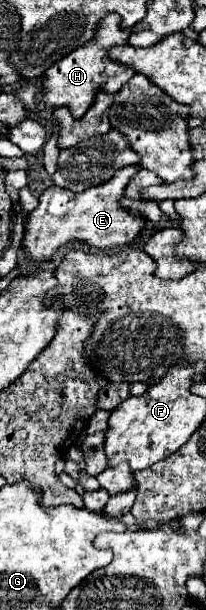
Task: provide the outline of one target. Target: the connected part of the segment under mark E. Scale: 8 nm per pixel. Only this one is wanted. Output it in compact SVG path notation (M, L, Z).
M134 164L132 168L120 168L112 180L86 188L84 192L72 192L66 188L50 186L40 194L38 206L30 212L28 224L26 224L26 236L24 236L24 250L32 260L48 260L56 248L68 244L70 240L86 242L94 248L106 250L114 246L124 246L134 240L134 236L144 228L146 218L130 214L122 206L124 190L130 184L130 180L138 174L140 164Z

